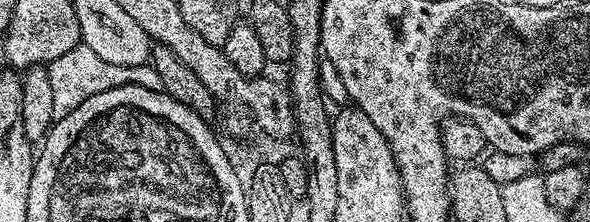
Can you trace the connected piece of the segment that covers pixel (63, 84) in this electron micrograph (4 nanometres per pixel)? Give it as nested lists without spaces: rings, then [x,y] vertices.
[[[82,44],[75,46],[65,56],[57,56],[57,60],[49,63],[51,83],[53,83],[53,116],[56,120],[65,117],[73,108],[85,104],[89,96],[97,96],[97,92],[109,92],[109,88],[122,86],[140,86],[150,90],[162,90],[161,76],[150,64],[125,68],[121,64],[109,64],[109,60],[101,60],[93,48]]]

